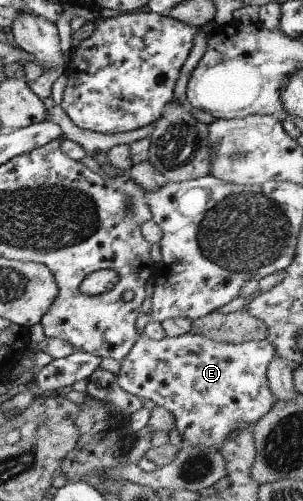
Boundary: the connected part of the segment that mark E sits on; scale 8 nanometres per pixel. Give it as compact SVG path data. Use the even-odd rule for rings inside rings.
M142 332L138 335L137 340L133 343L129 354L120 362L119 373L115 375L116 385L125 393L135 395L137 398L144 400L148 399L153 402L155 406L160 406L166 411L169 411L174 418L174 428L179 432L182 437L183 445L197 446L203 448L213 448L219 451L222 442L225 439L233 436L235 431L246 427L247 425L257 422L265 413L268 413L275 403L272 394L269 392L266 383L266 370L267 365L276 357L276 352L271 341L265 338L262 341L247 341L241 344L232 344L230 342L206 340L205 337L198 336L188 332L181 336L164 336L161 340L151 340L146 337Z

